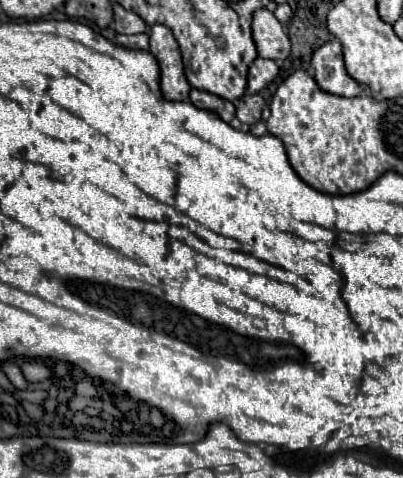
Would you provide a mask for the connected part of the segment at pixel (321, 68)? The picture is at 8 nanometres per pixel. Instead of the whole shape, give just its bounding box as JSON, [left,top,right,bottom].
[312,39,364,97]

